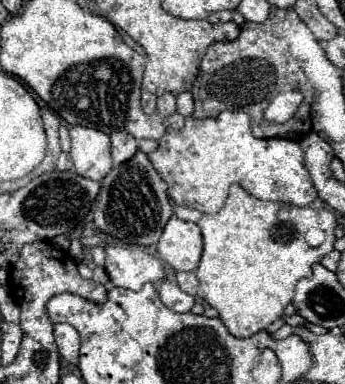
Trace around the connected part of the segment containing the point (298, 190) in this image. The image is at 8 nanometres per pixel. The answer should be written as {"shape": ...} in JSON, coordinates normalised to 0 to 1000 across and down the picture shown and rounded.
{"shape":[[[649,286],[626,307],[539,307],[528,339],[481,339],[481,349],[458,365],[458,385],[435,401],[435,422],[458,443],[458,453],[487,479],[487,510],[522,536],[568,542],[597,557],[632,552],[661,510],[661,484],[672,474],[696,479],[719,505],[754,521],[788,526],[841,526],[858,536],[893,536],[916,521],[916,495],[904,484],[899,453],[881,432],[875,385],[864,370],[835,359],[742,359],[725,339],[725,307],[707,292]]]}

